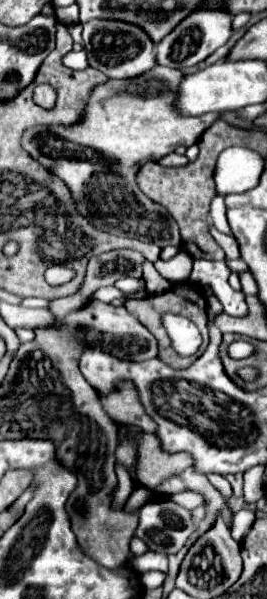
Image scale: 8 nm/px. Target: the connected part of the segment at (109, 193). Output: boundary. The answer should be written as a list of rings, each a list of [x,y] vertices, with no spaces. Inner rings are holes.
[[[155,65],[151,71],[145,75],[133,77],[133,79],[107,79],[99,87],[93,87],[89,93],[89,99],[85,103],[85,111],[79,119],[79,123],[71,123],[69,127],[53,125],[53,127],[31,127],[21,135],[21,147],[37,159],[49,173],[57,175],[65,185],[69,187],[73,201],[77,203],[77,211],[89,219],[99,231],[111,233],[111,235],[121,235],[121,237],[137,237],[145,241],[155,241],[159,247],[167,245],[181,245],[179,229],[175,219],[163,209],[161,205],[153,203],[147,199],[137,183],[135,183],[135,173],[145,161],[159,161],[165,167],[181,167],[187,165],[187,157],[173,153],[177,145],[193,145],[201,137],[201,133],[217,121],[217,113],[207,113],[201,117],[181,117],[173,111],[171,103],[175,99],[177,85],[181,81],[181,71],[169,69]]]

